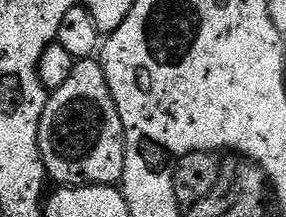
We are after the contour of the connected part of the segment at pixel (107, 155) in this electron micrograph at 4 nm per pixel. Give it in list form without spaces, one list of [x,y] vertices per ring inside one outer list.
[[[98,58],[78,60],[69,81],[65,81],[61,89],[50,92],[45,113],[39,122],[39,148],[44,172],[60,186],[114,186],[122,180],[127,152],[123,126],[109,89],[109,81],[105,81],[103,65]]]

